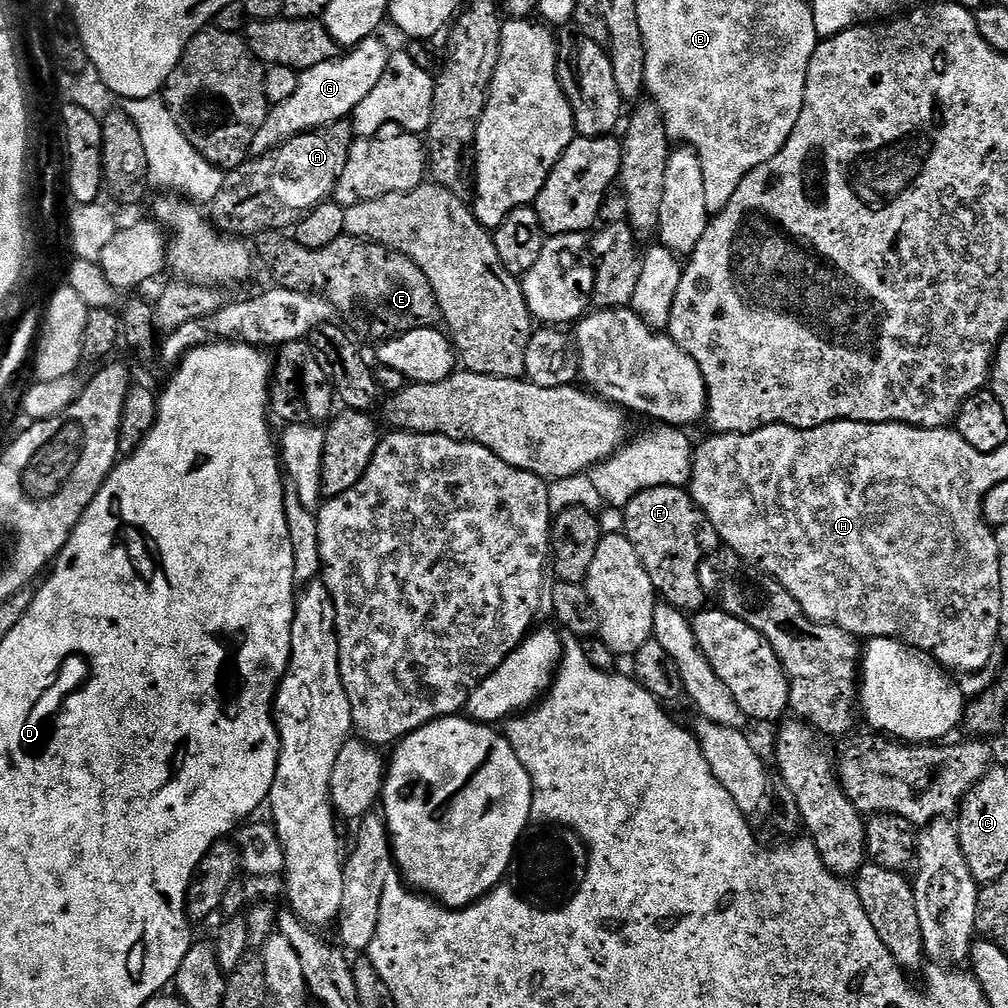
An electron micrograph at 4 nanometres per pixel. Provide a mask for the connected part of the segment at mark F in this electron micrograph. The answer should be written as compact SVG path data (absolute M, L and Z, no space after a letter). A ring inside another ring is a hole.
M654 486L644 489L623 507L623 535L634 542L634 550L638 550L638 558L642 558L642 566L646 566L646 574L650 574L650 582L654 582L657 593L667 603L673 604L685 614L695 614L705 607L704 580L700 577L700 563L711 554L712 548L721 547L720 535L706 518L706 514L692 500L691 491L674 486Z

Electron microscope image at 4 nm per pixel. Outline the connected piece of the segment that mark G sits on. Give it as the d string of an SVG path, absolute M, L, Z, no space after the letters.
M380 38L363 40L355 48L345 51L330 62L322 62L322 66L314 66L300 73L298 90L294 90L286 102L271 105L266 122L262 122L262 130L252 143L252 152L257 157L269 155L273 150L285 144L291 136L301 136L304 132L315 132L335 120L348 120L352 112L378 86L378 78L388 65L390 48Z

